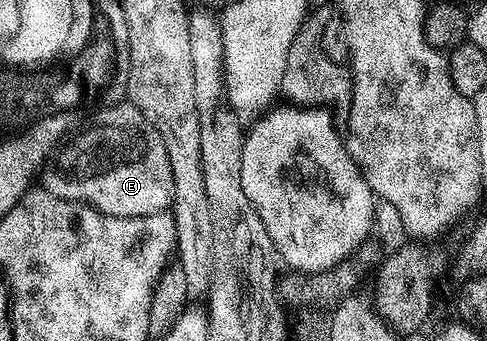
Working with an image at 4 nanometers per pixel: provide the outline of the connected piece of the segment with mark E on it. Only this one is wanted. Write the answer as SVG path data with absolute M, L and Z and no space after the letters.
M116 103L97 108L83 122L85 125L73 135L72 141L65 140L55 146L42 170L42 187L62 199L82 201L85 205L94 206L99 213L115 217L145 217L165 212L171 206L174 191L166 143L162 143L162 135L154 131L154 127L142 115L142 111L138 111L138 107L130 103L112 104Z

